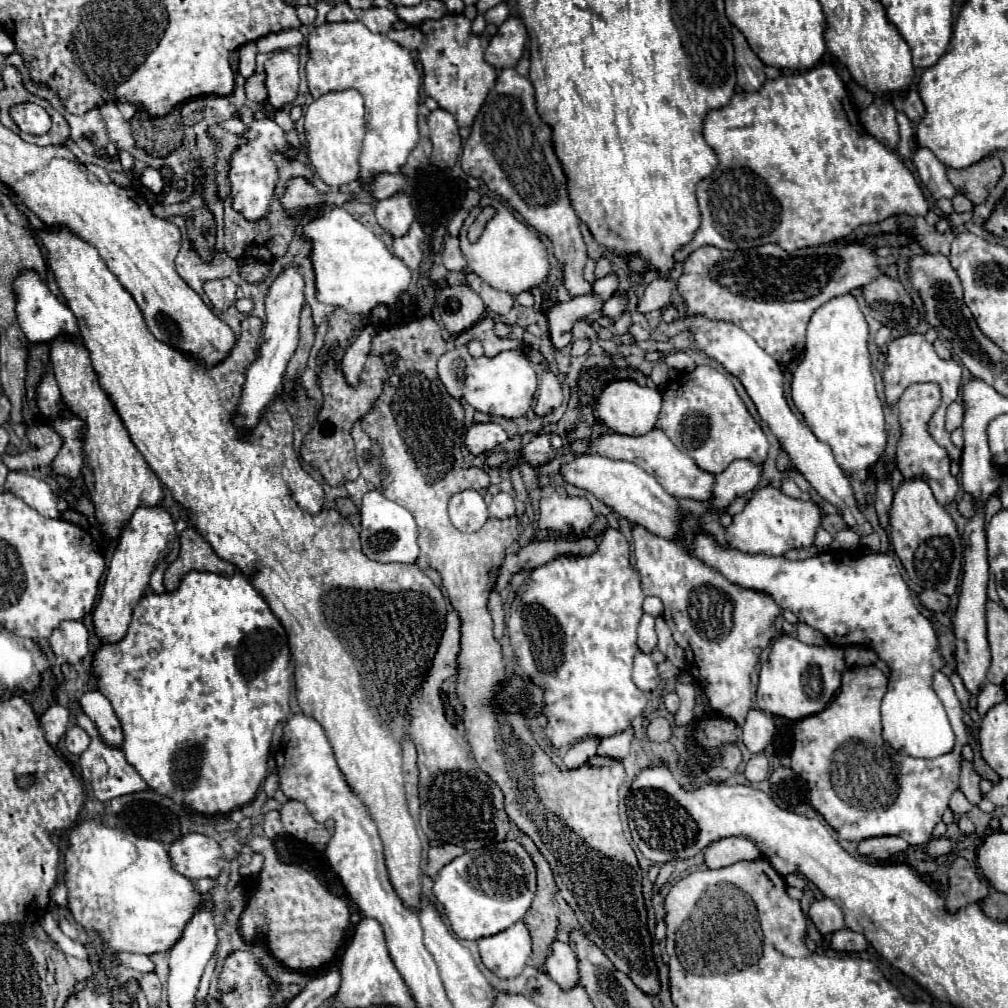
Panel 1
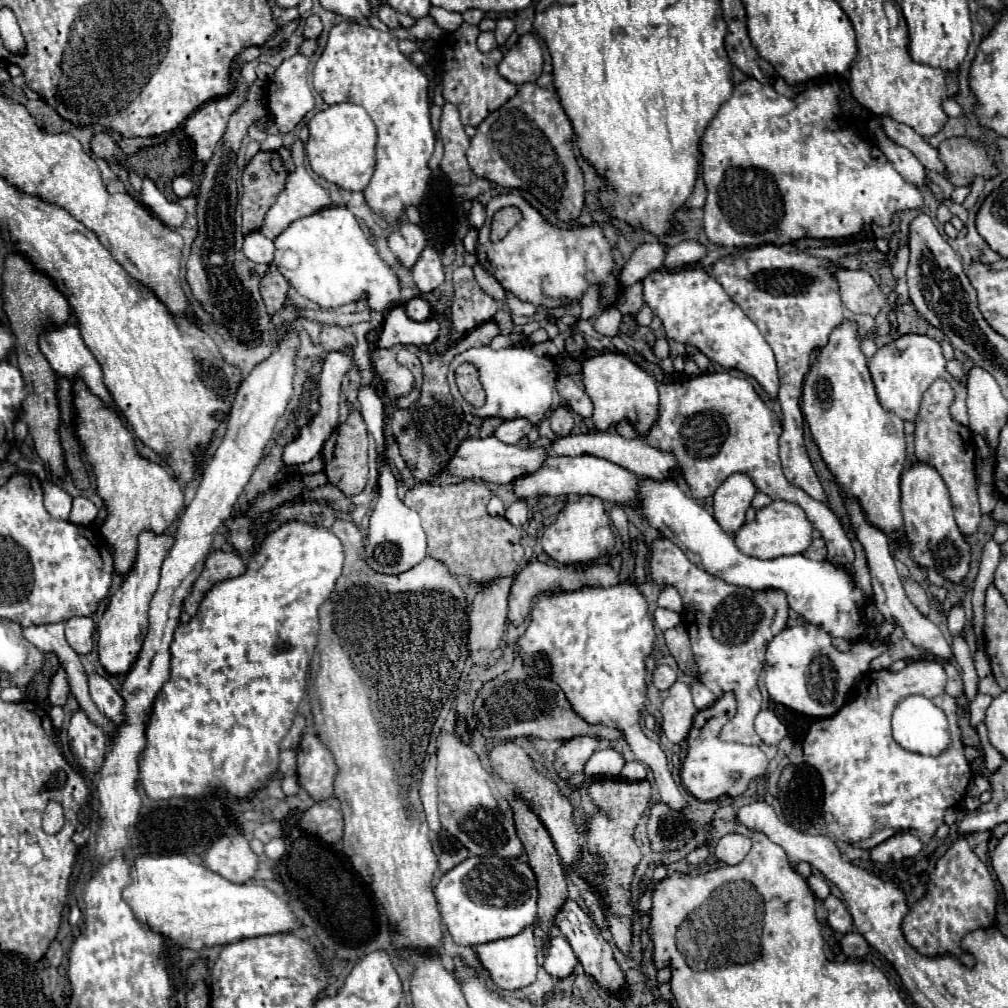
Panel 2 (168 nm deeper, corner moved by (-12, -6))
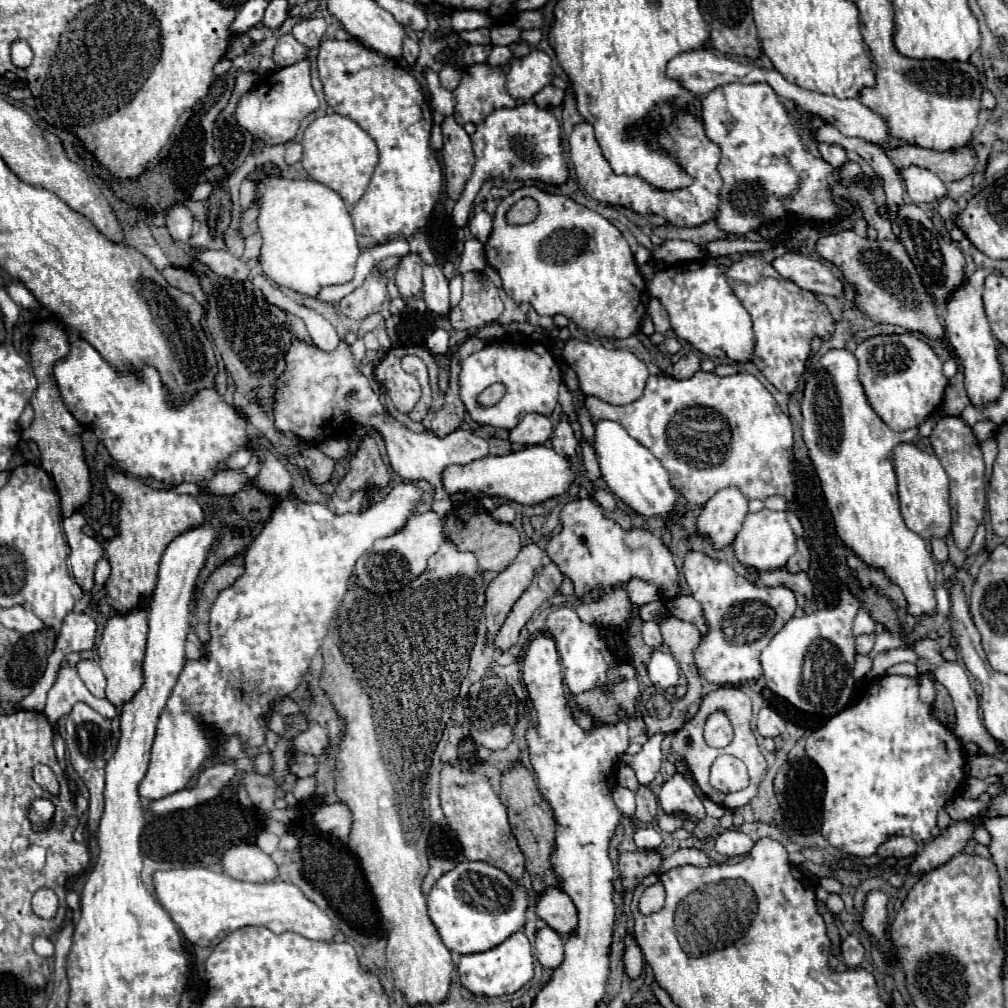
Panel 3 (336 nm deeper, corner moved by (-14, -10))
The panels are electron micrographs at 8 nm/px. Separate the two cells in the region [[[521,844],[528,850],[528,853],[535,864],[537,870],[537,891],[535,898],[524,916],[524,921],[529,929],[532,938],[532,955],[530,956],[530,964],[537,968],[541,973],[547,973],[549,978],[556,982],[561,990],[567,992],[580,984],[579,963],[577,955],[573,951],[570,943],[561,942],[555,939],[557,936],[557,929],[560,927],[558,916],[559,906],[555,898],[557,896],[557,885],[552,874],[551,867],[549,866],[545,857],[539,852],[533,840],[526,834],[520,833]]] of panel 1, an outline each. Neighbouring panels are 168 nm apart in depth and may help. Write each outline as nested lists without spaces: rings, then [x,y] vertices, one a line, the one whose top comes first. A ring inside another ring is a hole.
[[[520,833],[519,839],[521,839],[521,844],[523,844],[525,850],[528,850],[528,853],[535,864],[535,869],[537,870],[537,891],[529,910],[527,910],[527,913],[524,916],[525,924],[528,927],[532,938],[532,955],[530,956],[529,962],[533,967],[537,968],[539,972],[546,973],[545,959],[547,959],[547,956],[550,954],[551,944],[556,940],[555,936],[557,936],[557,929],[560,927],[558,918],[560,915],[560,908],[555,898],[558,889],[557,885],[555,885],[551,867],[547,860],[545,860],[545,857],[539,852],[539,849],[535,846],[533,840],[522,833]]]
[[[553,941],[550,954],[545,959],[545,970],[564,992],[580,984],[579,963],[570,943]]]

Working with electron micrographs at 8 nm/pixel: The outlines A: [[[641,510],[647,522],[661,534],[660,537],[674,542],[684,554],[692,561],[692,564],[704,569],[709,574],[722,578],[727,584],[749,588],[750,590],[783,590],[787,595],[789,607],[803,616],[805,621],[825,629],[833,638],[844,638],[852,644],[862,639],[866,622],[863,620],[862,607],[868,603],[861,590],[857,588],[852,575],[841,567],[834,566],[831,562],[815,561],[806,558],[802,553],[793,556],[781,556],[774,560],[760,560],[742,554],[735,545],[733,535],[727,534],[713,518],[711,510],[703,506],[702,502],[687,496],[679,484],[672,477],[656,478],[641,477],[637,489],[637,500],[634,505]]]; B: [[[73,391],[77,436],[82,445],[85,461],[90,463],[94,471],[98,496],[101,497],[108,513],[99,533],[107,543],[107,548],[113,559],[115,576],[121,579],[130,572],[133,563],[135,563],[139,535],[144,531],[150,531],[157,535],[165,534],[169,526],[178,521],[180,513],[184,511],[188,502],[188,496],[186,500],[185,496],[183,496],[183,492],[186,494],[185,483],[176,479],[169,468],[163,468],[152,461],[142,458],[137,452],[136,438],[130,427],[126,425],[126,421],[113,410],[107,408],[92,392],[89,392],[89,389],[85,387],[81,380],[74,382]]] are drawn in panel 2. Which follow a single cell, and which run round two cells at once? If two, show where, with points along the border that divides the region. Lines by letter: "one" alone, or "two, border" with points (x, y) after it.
A: one
B: one

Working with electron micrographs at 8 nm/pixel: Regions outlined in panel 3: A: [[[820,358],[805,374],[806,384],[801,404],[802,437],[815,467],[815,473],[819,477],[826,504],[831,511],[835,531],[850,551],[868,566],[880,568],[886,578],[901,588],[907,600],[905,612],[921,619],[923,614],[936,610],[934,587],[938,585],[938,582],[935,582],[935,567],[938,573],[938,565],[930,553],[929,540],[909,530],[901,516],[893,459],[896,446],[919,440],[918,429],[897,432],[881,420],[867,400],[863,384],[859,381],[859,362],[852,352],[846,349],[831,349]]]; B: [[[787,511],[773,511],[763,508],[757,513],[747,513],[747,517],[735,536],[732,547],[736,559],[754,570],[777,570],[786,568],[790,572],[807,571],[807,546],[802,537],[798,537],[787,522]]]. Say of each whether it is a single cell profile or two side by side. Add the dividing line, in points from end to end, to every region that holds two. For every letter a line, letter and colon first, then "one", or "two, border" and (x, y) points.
A: one
B: two, border (798, 537), (796, 550), (785, 566)

